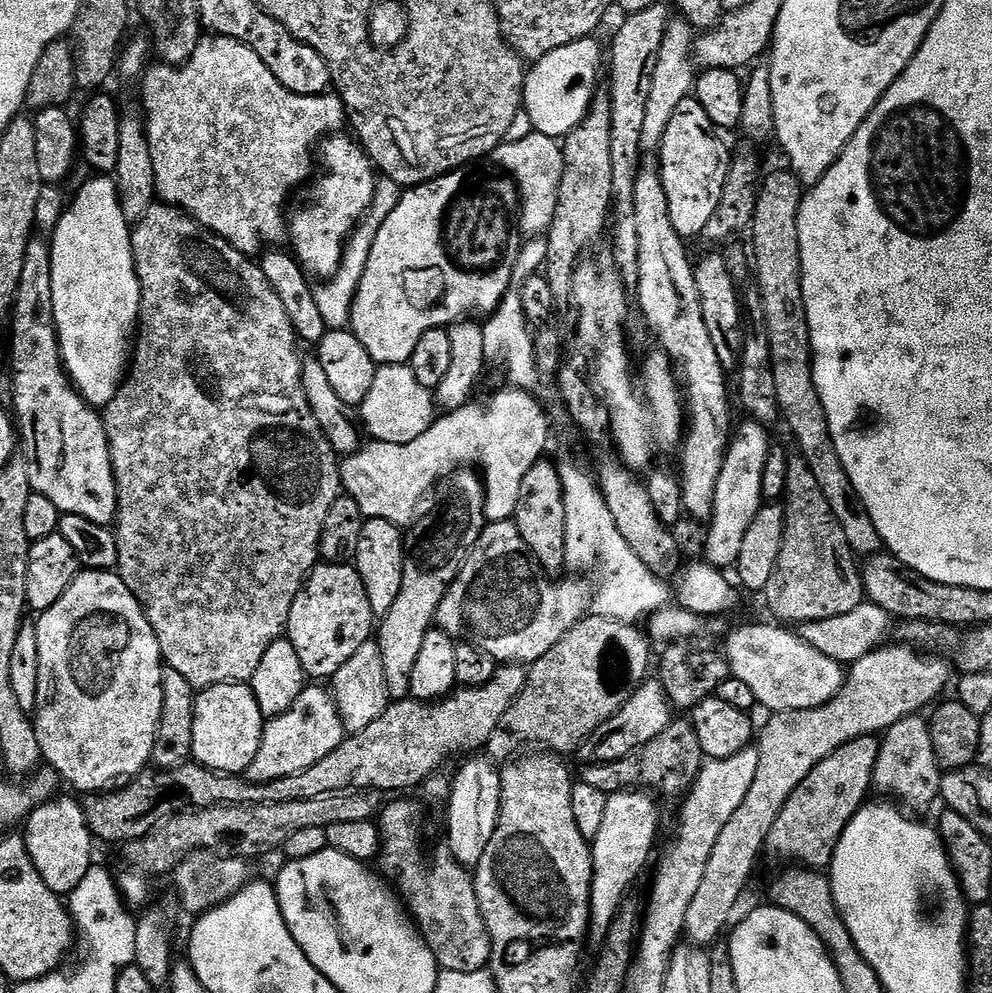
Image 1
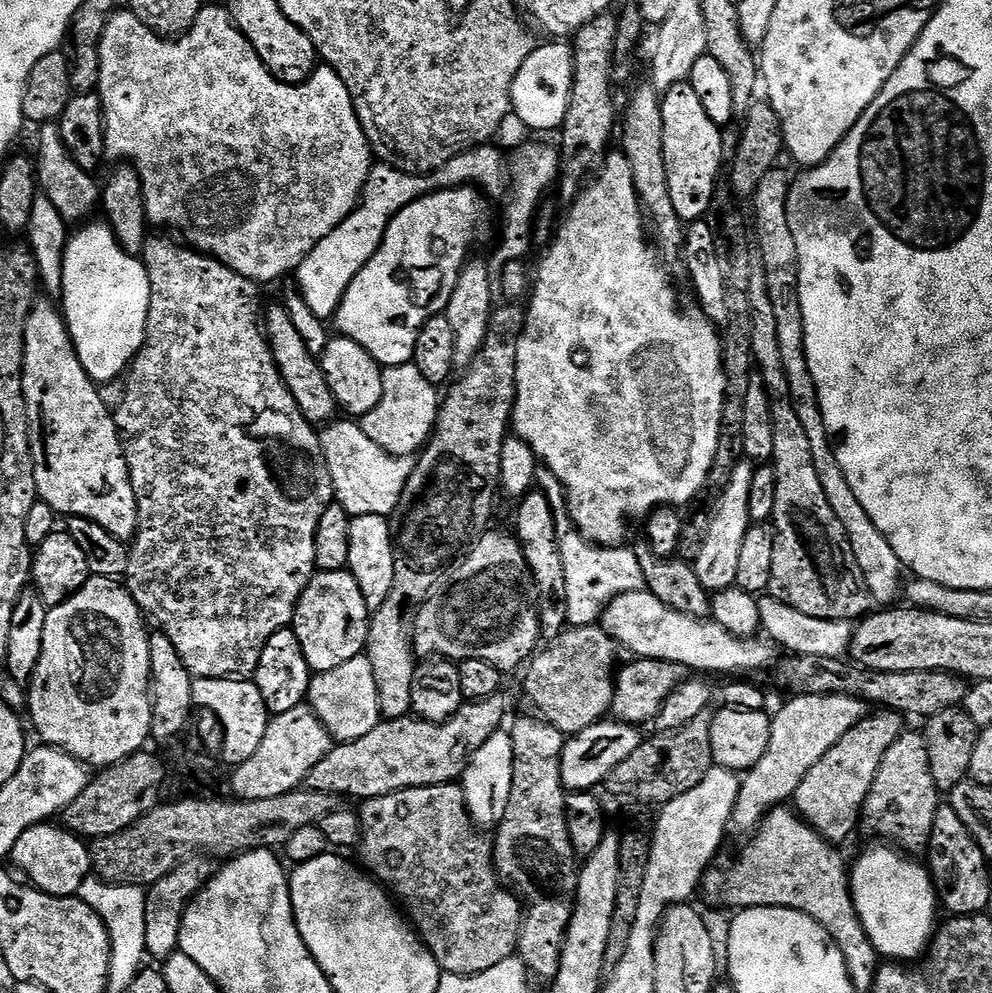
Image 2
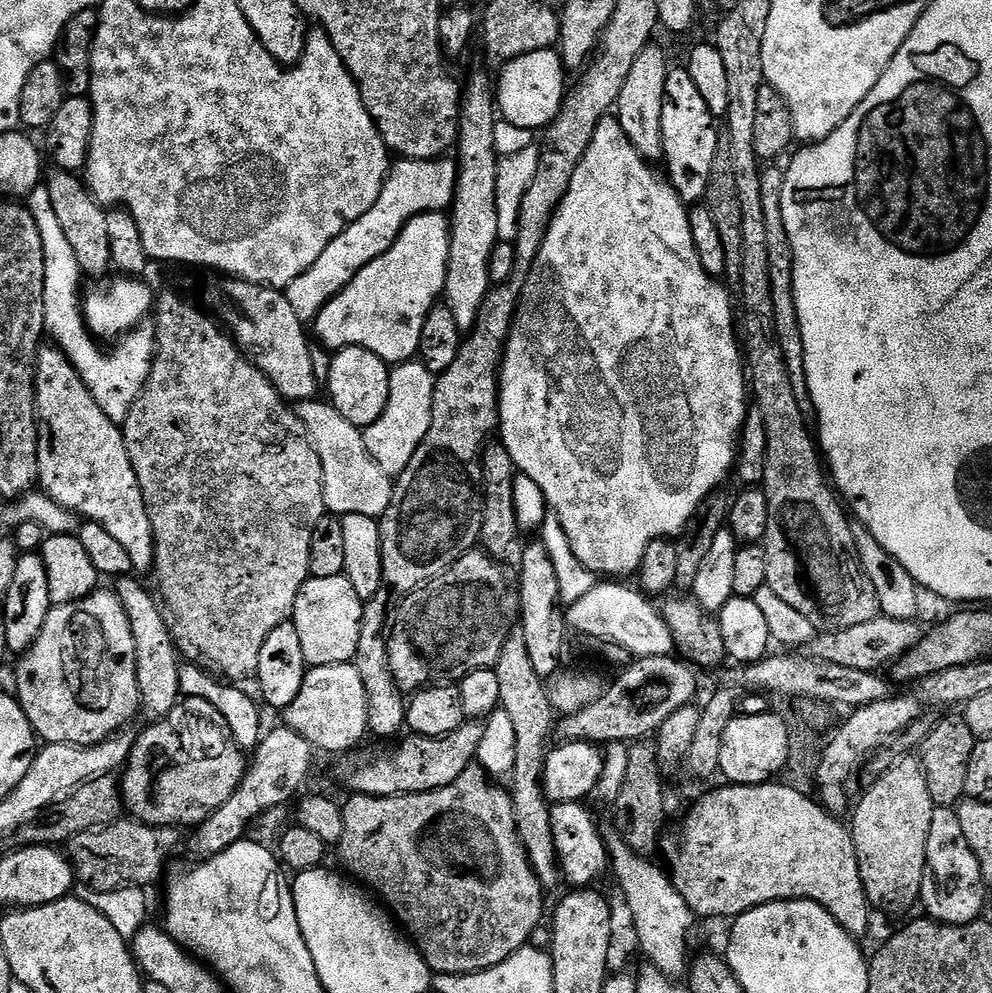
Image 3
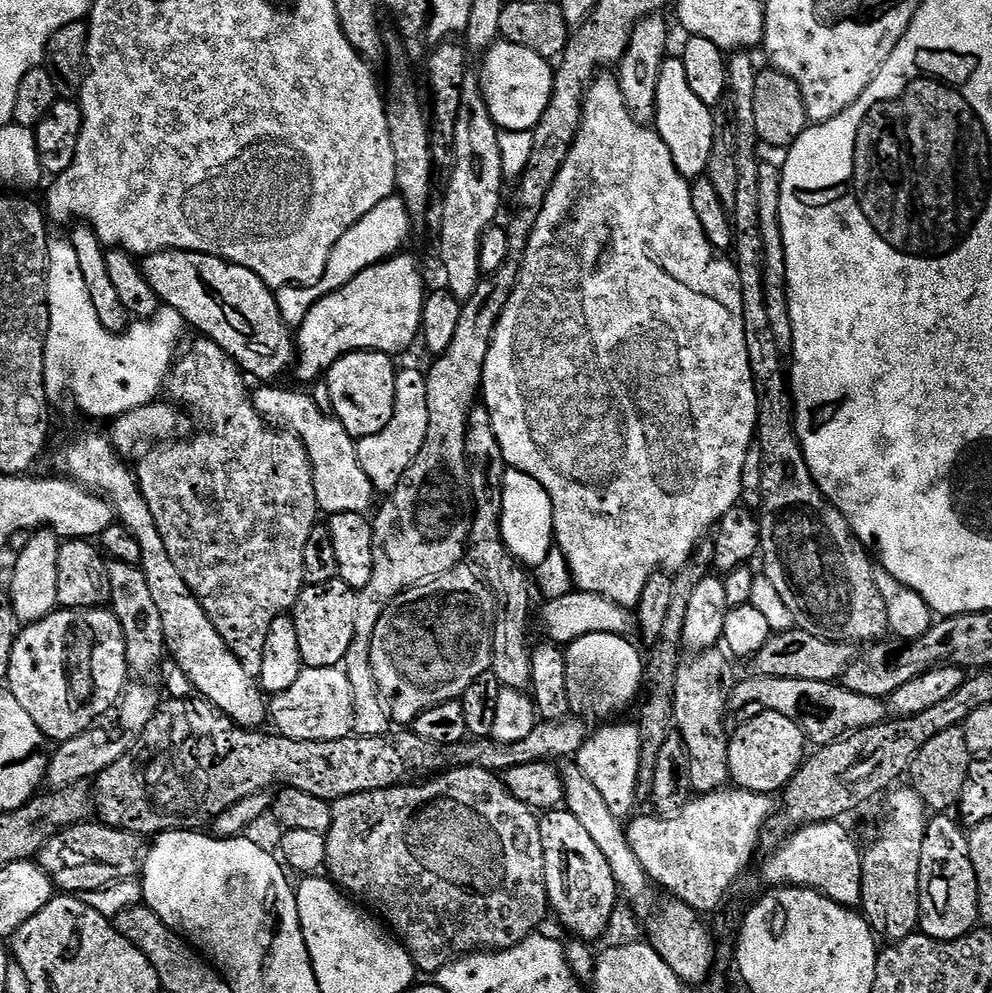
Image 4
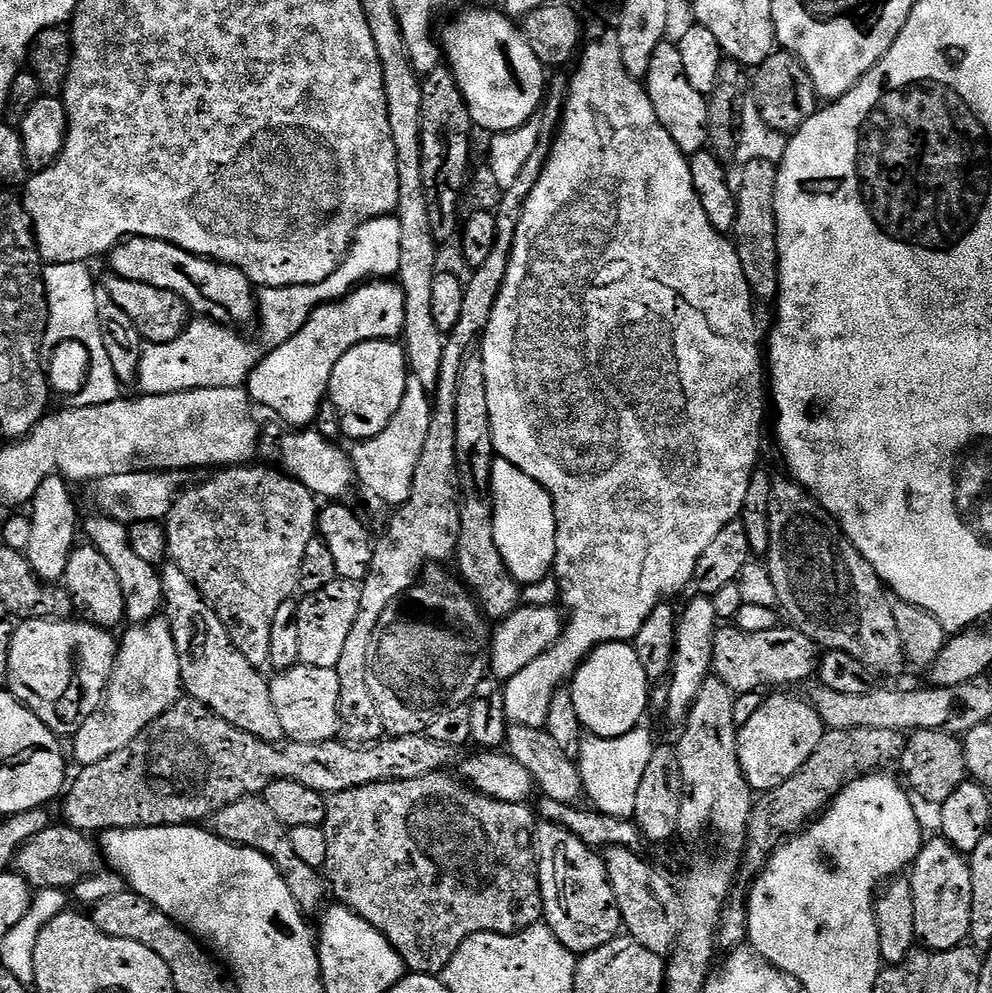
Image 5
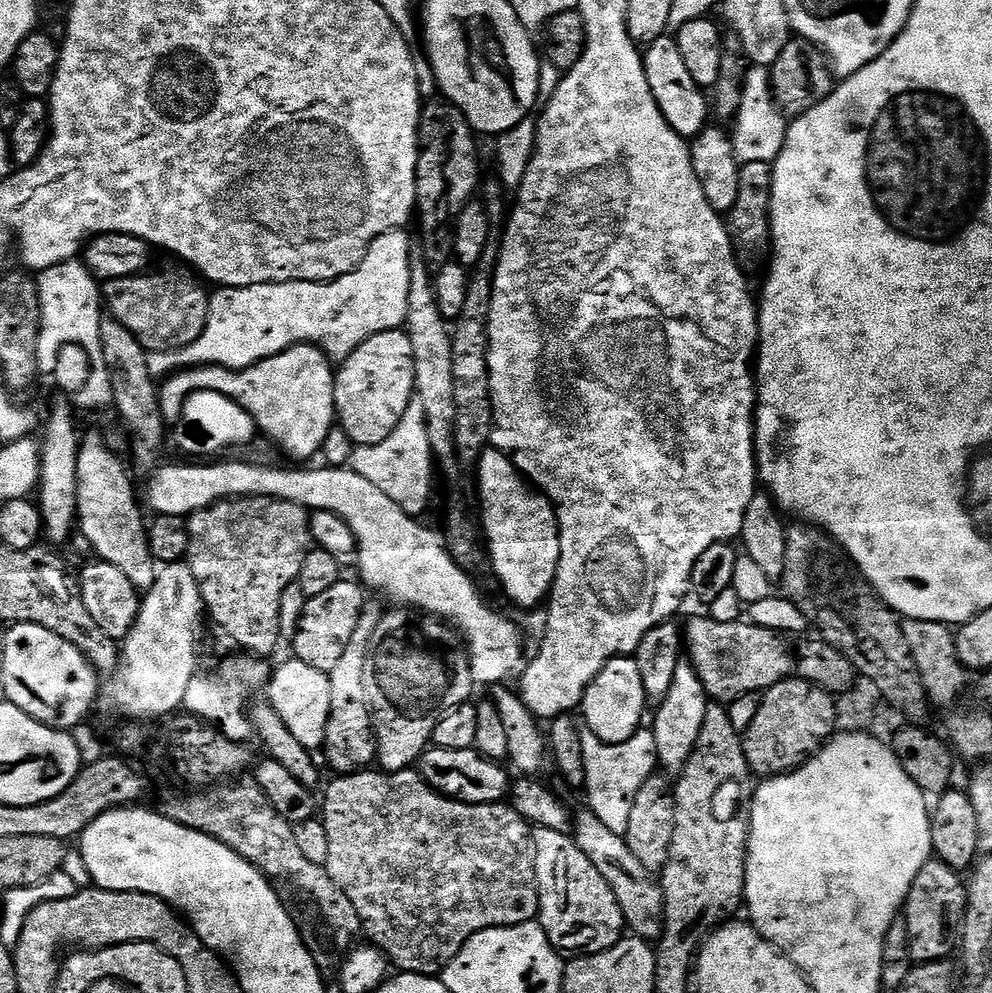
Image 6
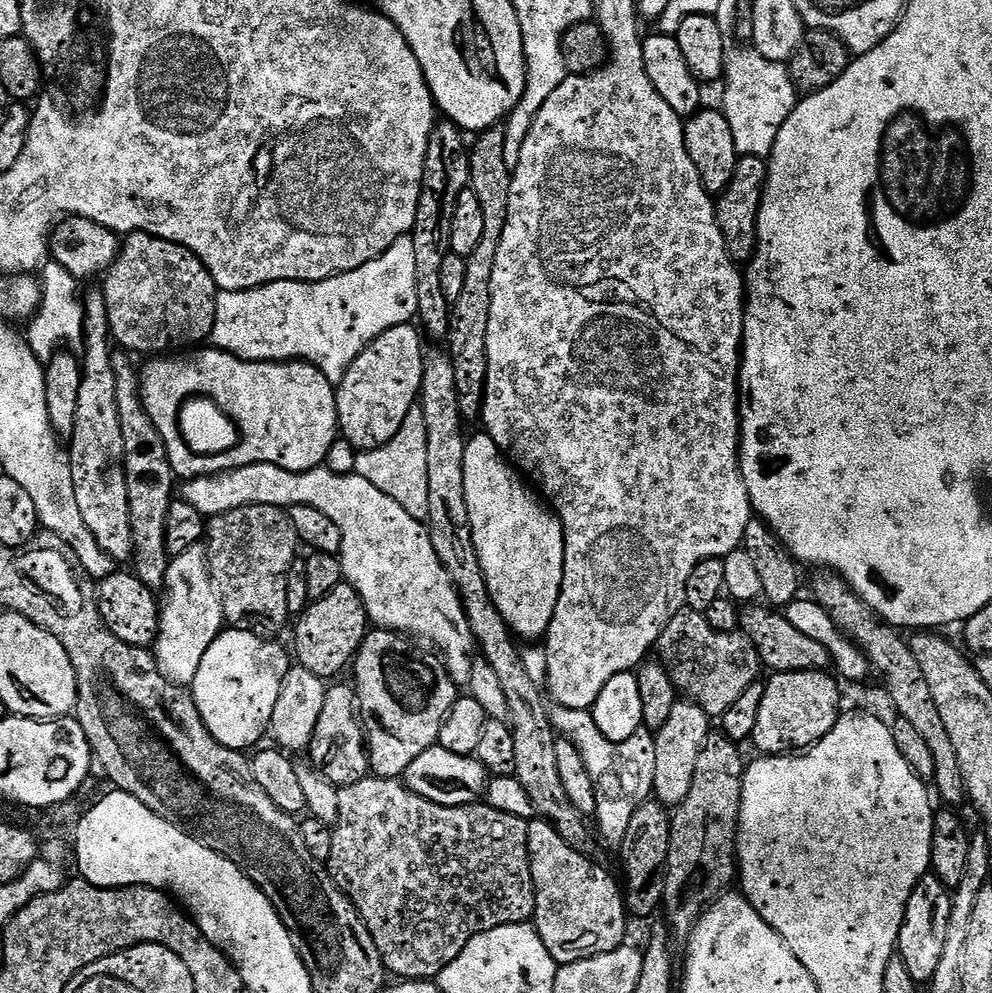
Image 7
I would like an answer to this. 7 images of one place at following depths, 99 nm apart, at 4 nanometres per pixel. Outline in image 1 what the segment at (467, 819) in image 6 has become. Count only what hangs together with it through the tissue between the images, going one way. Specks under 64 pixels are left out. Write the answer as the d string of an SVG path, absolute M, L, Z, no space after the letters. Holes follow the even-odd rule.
M404 798L389 801L378 818L382 841L381 873L385 879L400 886L409 915L431 946L443 971L481 972L491 963L492 940L482 918L475 879L447 847L441 847L431 865L426 862L421 830L424 810L414 800L400 799Z

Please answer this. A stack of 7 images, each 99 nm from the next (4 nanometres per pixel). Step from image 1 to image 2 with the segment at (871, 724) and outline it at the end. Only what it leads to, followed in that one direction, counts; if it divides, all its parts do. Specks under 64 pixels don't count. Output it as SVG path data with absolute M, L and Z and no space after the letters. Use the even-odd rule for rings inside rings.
M796 694L791 697L792 701L786 703L777 713L772 716L770 746L766 748L766 754L762 756L762 762L755 764L749 772L743 773L738 790L738 802L732 811L732 822L730 825L731 835L744 836L748 838L759 829L760 823L765 816L774 808L781 807L785 802L795 797L802 778L858 722L862 722L865 716L869 715L870 708L859 696L839 696L838 694L826 694L824 696L805 696Z

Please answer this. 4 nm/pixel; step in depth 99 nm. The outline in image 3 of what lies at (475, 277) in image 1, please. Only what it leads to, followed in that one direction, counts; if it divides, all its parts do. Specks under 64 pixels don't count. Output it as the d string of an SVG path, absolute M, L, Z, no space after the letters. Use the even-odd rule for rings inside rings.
M423 212L421 216L406 222L390 250L367 264L316 316L315 339L328 350L365 348L383 356L392 366L411 361L420 350L422 322L426 322L426 314L430 314L430 310L436 307L444 295L450 258L449 231L450 220L444 212Z

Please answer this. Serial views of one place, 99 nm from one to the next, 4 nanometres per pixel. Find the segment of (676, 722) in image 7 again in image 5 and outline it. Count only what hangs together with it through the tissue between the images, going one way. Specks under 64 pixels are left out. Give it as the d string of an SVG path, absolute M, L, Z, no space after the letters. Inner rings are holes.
M696 596L685 606L684 612L679 613L676 622L676 649L672 655L672 671L666 680L668 690L668 707L666 716L677 722L683 721L688 715L688 711L694 704L694 698L698 696L698 690L702 688L702 682L707 676L713 675L712 670L712 639L716 636L718 621L714 614L714 606L707 596Z

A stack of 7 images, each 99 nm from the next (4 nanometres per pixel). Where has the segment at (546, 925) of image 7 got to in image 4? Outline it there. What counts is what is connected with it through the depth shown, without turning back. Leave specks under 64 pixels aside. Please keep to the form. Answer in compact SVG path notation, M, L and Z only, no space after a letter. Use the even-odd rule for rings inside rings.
M561 806L539 817L542 849L545 851L545 890L551 911L566 931L588 942L605 935L610 916L618 903L614 870L606 862L606 854L598 850L594 838L578 823L578 818Z

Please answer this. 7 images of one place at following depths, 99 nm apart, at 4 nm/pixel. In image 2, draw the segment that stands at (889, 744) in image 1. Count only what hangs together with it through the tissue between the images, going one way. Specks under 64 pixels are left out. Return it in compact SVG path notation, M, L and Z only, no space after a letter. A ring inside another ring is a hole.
M905 730L886 750L878 778L870 786L870 794L864 803L863 831L872 836L881 836L881 841L895 846L908 854L920 854L930 842L930 830L934 830L934 814L942 803L942 793L930 774L930 750L926 750L923 731ZM920 852L920 853L916 853Z

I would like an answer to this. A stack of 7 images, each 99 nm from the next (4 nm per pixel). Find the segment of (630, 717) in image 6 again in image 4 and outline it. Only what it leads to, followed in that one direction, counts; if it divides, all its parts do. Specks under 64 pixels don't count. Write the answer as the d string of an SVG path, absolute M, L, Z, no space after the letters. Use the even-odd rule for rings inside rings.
M595 632L578 638L564 648L566 690L570 694L573 713L584 718L612 716L635 698L640 683L643 685L646 680L646 660L628 638L615 632Z

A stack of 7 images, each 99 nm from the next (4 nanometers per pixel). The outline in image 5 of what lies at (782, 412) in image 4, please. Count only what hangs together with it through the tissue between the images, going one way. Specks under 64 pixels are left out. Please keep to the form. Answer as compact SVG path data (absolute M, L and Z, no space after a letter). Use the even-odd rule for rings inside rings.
M773 479L768 495L770 546L766 553L766 567L774 584L779 611L788 615L787 623L791 627L806 634L806 638L810 638L821 649L850 654L873 674L898 675L906 668L906 661L884 581L844 536L839 524L795 480L783 479Z

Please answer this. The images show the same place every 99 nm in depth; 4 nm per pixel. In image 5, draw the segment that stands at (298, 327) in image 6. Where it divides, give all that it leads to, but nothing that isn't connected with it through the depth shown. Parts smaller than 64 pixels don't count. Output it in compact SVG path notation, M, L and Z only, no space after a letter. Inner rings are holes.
M395 215L379 216L368 220L357 230L352 237L352 244L348 248L348 255L326 278L317 284L306 286L294 286L293 288L260 288L258 292L258 324L260 320L260 332L268 343L269 349L282 346L312 316L315 308L323 304L330 304L334 300L340 300L347 296L355 288L361 287L365 282L375 281L377 278L392 278L398 270L398 257L402 254L402 226ZM192 318L178 338L165 344L148 344L140 353L139 391L146 396L165 396L175 392L193 392L199 388L238 388L247 385L248 375L260 363L262 356L256 352L236 352L236 336L232 332L235 331L231 327L214 320Z

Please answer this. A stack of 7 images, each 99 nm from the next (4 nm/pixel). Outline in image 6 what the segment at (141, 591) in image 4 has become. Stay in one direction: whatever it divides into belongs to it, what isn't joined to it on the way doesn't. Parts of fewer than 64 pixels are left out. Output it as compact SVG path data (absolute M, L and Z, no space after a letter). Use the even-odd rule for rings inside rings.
M84 436L77 458L76 518L79 534L81 532L88 539L89 546L97 552L95 555L99 559L110 562L110 566L118 566L118 570L130 578L137 590L154 586L158 562L148 549L146 519L136 505L126 464L124 469L123 462L104 445L100 436Z

